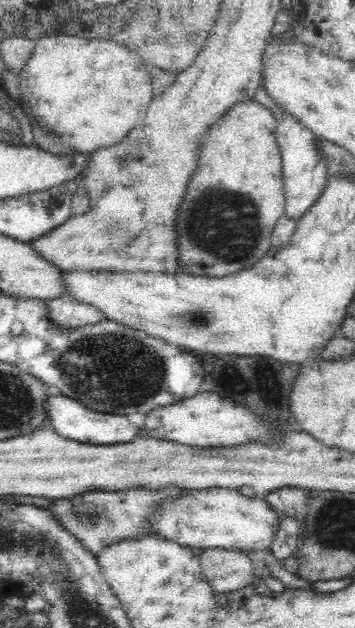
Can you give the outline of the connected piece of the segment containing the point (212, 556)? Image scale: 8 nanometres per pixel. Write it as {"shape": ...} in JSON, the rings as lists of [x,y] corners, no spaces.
{"shape":[[[203,550],[202,575],[213,591],[224,594],[251,586],[253,564],[246,553],[235,550]]]}

